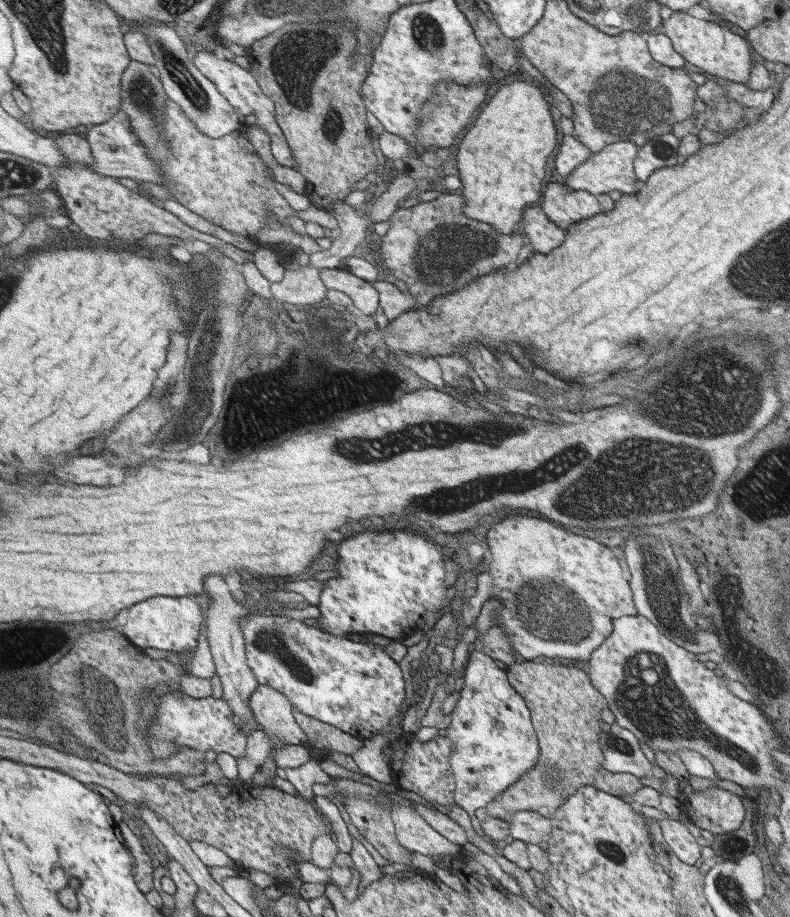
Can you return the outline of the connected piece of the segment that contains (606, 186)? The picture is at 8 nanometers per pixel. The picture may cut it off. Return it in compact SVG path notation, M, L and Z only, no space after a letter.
M619 141L608 146L603 146L602 150L589 154L587 160L574 168L564 177L563 183L571 189L579 189L590 192L592 195L605 194L607 192L623 192L633 194L639 192L644 187L643 180L637 180L633 159L637 156L638 147L636 144L627 141Z

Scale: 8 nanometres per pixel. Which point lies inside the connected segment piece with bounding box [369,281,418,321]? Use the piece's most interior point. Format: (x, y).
(391, 301)

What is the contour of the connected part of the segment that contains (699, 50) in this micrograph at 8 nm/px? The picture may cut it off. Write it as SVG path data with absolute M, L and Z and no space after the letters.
M674 11L663 21L662 33L671 41L673 50L683 60L713 76L731 82L747 82L750 76L751 54L749 44L741 36L715 26L713 22L696 19Z

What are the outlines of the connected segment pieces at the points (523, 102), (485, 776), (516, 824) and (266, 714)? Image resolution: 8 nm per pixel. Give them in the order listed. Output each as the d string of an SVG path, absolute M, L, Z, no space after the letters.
M521 76L517 81L508 81L499 88L479 112L478 119L459 142L455 154L462 184L460 195L465 200L461 207L463 216L491 225L507 235L521 233L523 213L531 208L531 204L539 204L543 200L547 184L552 183L551 168L555 168L558 148L563 140L559 119L555 120L555 107L551 108L549 96L543 92L543 88L533 84L538 83Z
M475 646L467 654L465 665L464 686L457 692L460 698L450 712L449 727L441 731L441 734L450 740L452 748L449 762L454 776L454 804L472 814L476 808L485 807L488 802L533 768L539 748L533 725L529 722L529 709L525 708L525 701L521 696L509 686L505 670L501 670L491 657L482 653L480 646L479 648Z
M519 810L510 815L509 837L513 840L538 845L539 842L548 842L549 830L552 824L549 819L531 810Z
M260 685L250 698L250 705L259 727L273 738L273 750L285 745L309 746L310 738L297 722L291 699L279 690Z

